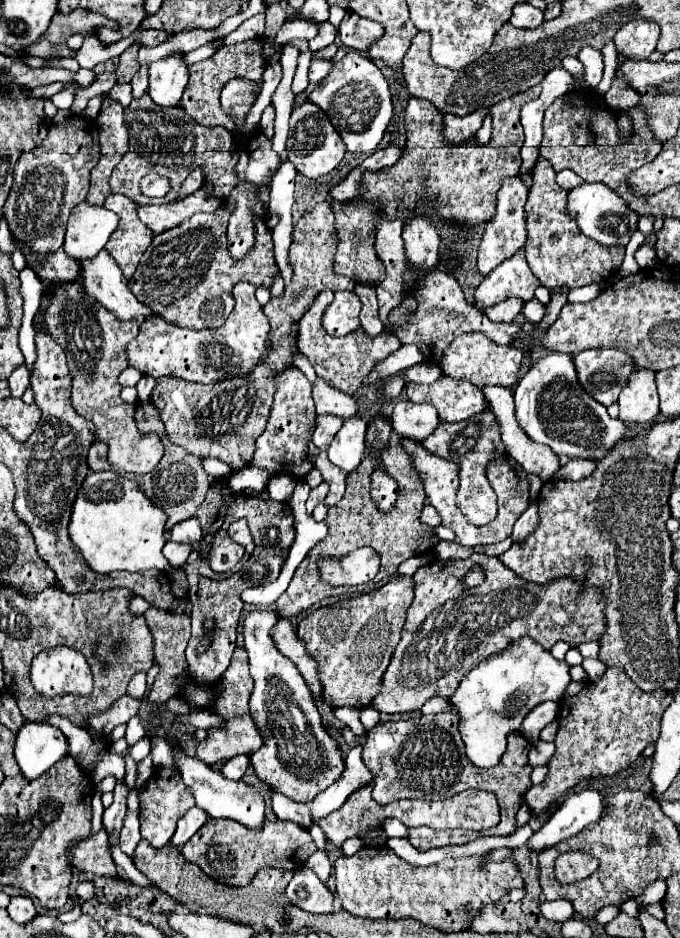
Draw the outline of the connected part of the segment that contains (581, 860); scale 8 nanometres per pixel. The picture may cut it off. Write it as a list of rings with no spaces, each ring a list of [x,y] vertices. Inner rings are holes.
[[[570,852],[570,854],[562,854],[556,858],[556,878],[562,884],[584,880],[596,868],[598,868],[598,860],[582,852]]]

